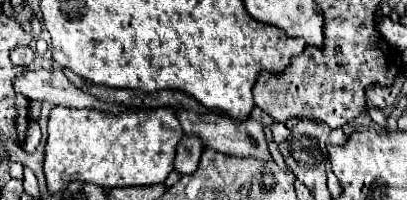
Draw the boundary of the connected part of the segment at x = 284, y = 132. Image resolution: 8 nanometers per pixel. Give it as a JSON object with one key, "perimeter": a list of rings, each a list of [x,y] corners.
{"perimeter":[[[287,120],[287,122],[283,122],[283,124],[279,124],[279,122],[273,122],[269,128],[271,128],[271,132],[273,132],[273,142],[275,144],[281,144],[287,136],[289,136],[289,132],[291,132],[291,128],[297,124],[299,120]]]}

